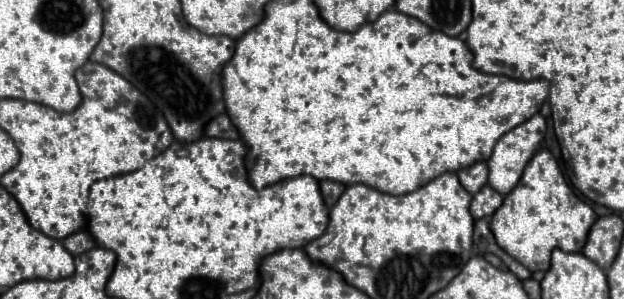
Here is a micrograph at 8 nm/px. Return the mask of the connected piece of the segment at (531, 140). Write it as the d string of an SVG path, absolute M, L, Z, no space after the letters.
M534 114L496 142L488 160L488 184L494 190L508 194L518 184L522 170L538 150L544 132L546 120L540 114Z

